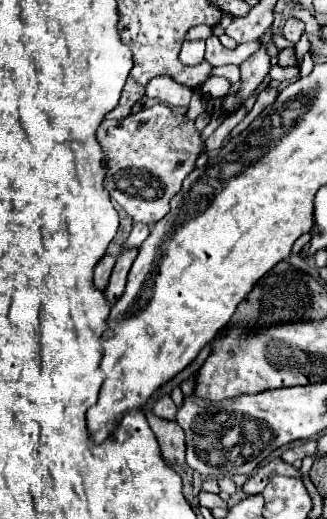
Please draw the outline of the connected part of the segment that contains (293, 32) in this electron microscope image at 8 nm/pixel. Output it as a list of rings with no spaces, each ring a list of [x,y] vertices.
[[[290,17],[290,19],[286,21],[286,25],[284,25],[282,33],[284,33],[284,37],[286,37],[288,41],[298,43],[300,35],[304,33],[304,23],[302,23],[302,21],[298,21],[298,19],[294,19],[294,17]]]

